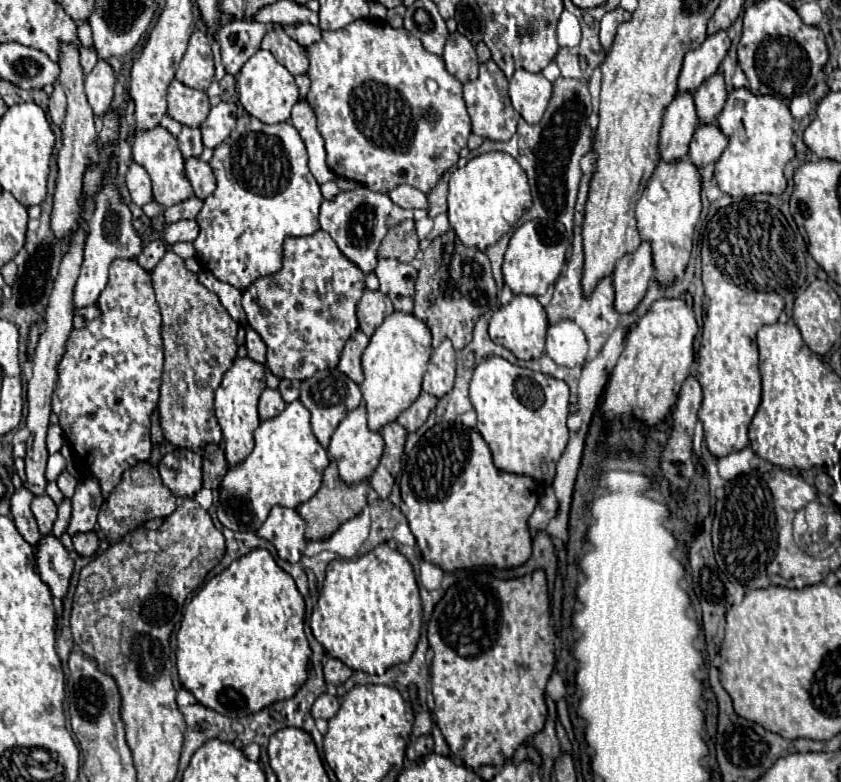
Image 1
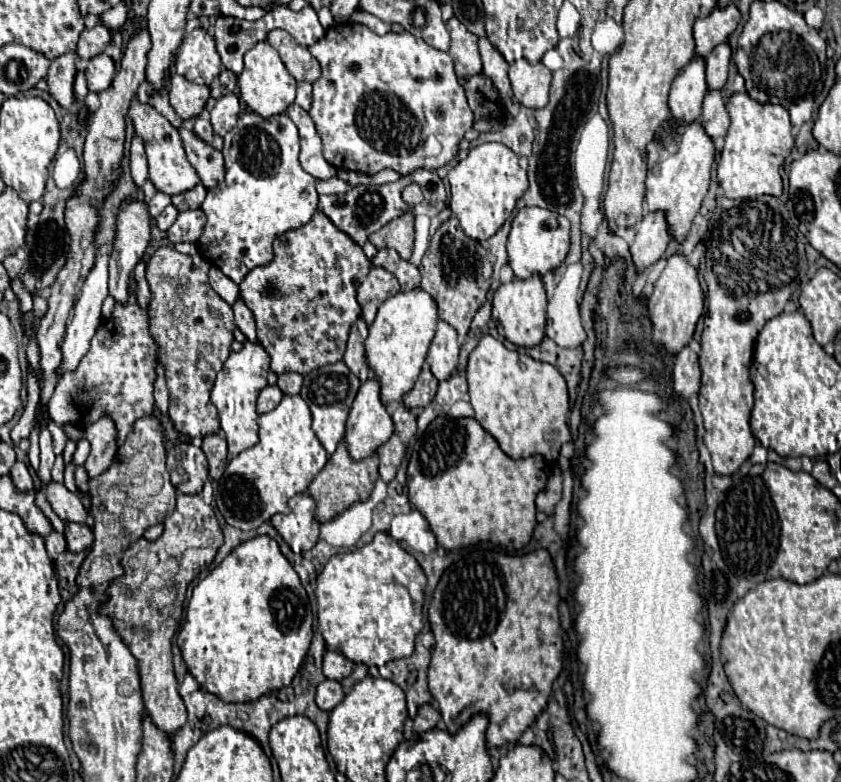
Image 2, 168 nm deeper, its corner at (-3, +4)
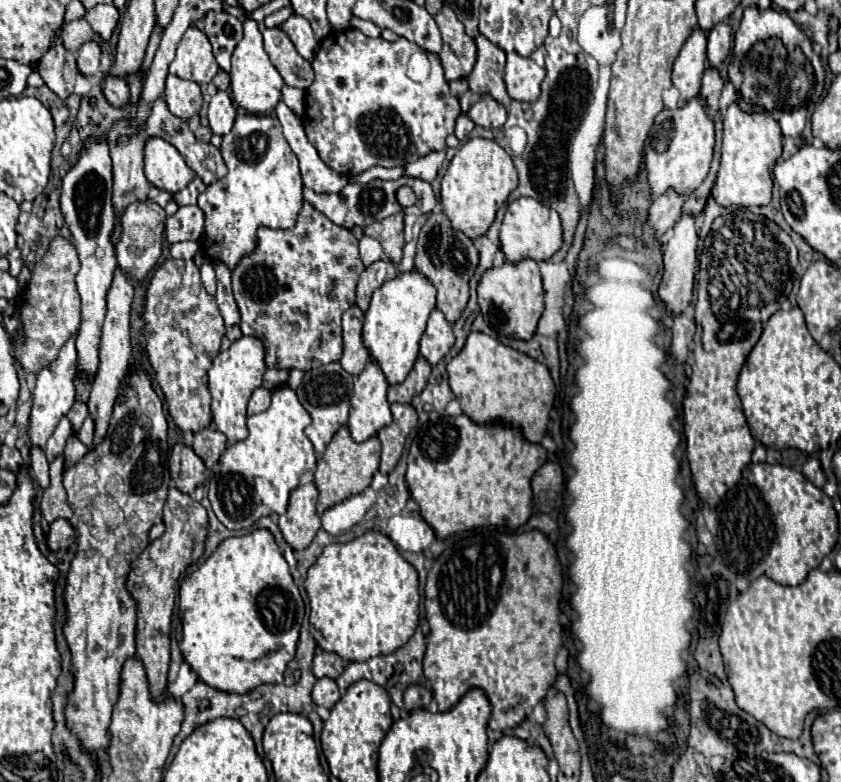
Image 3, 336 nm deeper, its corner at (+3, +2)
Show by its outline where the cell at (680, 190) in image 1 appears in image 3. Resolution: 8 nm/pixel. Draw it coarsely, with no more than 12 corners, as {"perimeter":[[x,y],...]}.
{"perimeter":[[700,96],[656,116],[644,144],[652,196],[706,178],[714,122]]}

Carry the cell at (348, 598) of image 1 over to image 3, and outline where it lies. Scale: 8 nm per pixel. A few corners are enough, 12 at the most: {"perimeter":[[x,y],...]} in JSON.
{"perimeter":[[368,530],[310,566],[310,634],[346,662],[416,632],[418,572]]}

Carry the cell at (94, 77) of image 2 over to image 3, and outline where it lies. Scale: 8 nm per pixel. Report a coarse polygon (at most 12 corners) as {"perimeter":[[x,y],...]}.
{"perimeter":[[90,40],[76,56],[78,70],[86,76],[100,66],[100,46]]}

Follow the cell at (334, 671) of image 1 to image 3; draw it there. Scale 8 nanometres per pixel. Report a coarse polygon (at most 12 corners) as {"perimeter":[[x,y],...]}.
{"perimeter":[[318,650],[312,662],[316,678],[338,678],[344,660]]}

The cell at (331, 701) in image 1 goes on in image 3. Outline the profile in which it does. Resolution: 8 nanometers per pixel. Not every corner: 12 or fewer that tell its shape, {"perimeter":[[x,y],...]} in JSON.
{"perimeter":[[320,678],[312,700],[330,710],[340,700],[336,682]]}

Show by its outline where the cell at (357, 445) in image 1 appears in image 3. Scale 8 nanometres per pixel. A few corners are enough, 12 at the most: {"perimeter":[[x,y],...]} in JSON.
{"perimeter":[[376,360],[354,380],[348,428],[356,442],[392,422]]}

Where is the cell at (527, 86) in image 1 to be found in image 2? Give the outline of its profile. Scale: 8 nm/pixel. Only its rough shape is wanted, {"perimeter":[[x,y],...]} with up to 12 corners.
{"perimeter":[[522,58],[510,66],[514,98],[546,106],[552,74]]}

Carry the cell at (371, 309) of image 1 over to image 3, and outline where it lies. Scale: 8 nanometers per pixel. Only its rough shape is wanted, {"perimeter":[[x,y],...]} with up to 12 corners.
{"perimeter":[[388,260],[368,266],[358,280],[356,304],[368,310],[372,292],[398,274]]}

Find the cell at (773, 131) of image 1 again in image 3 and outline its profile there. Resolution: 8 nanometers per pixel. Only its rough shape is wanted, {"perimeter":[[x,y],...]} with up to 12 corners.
{"perimeter":[[768,112],[724,114],[716,202],[768,206],[782,132]]}

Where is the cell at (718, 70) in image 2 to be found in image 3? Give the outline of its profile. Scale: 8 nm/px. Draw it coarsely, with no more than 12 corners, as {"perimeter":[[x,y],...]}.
{"perimeter":[[716,24],[708,32],[708,64],[728,56],[732,28]]}

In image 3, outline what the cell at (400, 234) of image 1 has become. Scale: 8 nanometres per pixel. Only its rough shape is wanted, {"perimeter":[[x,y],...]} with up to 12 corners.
{"perimeter":[[402,212],[364,226],[398,266],[404,248]]}

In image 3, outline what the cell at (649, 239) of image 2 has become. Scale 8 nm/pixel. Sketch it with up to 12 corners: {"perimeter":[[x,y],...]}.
{"perimeter":[[666,190],[652,202],[648,224],[662,236],[682,214],[684,196]]}

